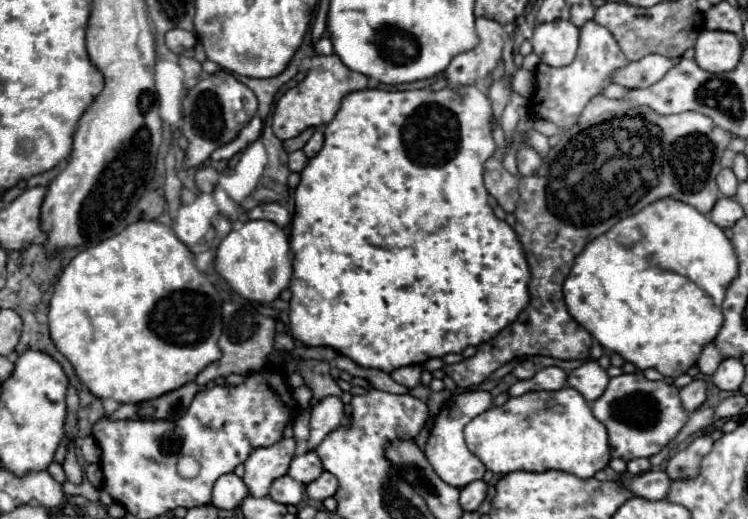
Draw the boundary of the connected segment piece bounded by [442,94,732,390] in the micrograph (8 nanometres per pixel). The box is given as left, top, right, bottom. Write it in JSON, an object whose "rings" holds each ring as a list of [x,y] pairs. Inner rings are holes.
{"rings":[[[602,94],[594,96],[584,108],[580,120],[566,130],[562,140],[544,156],[542,168],[536,176],[520,176],[518,190],[520,200],[514,210],[516,214],[516,234],[524,246],[526,260],[530,264],[532,280],[530,288],[530,304],[520,312],[520,316],[504,328],[498,336],[478,346],[472,358],[466,358],[458,364],[448,364],[442,370],[456,382],[458,388],[468,390],[482,384],[496,368],[506,362],[522,356],[552,356],[560,360],[588,360],[592,336],[570,316],[564,296],[560,292],[574,258],[584,250],[584,246],[596,236],[608,232],[616,222],[628,218],[648,204],[660,198],[674,198],[694,206],[698,212],[708,214],[714,202],[720,198],[720,190],[716,186],[716,176],[722,170],[720,158],[728,148],[732,134],[714,124],[712,118],[700,112],[682,112],[662,116],[652,112],[648,106],[632,106],[626,100],[610,100]],[[536,196],[544,196],[544,204],[536,202]]]}

